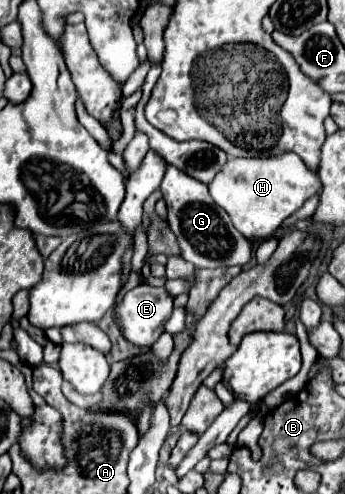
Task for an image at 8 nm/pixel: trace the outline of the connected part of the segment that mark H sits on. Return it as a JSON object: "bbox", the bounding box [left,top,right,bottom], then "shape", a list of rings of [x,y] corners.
{"bbox":[208,153,322,239],"shape":[[[280,153],[276,157],[228,157],[226,165],[208,183],[210,197],[230,215],[232,225],[244,235],[266,239],[276,233],[280,223],[298,211],[304,201],[322,191],[316,171],[310,171],[296,153]]]}

